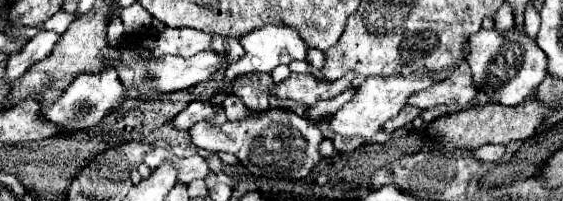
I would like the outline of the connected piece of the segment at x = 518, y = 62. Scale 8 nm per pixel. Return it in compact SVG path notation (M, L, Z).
M479 30L477 34L471 34L463 46L467 48L465 60L471 68L473 84L479 92L487 94L489 102L503 106L523 104L547 76L545 54L537 48L537 42L527 38L523 32Z

